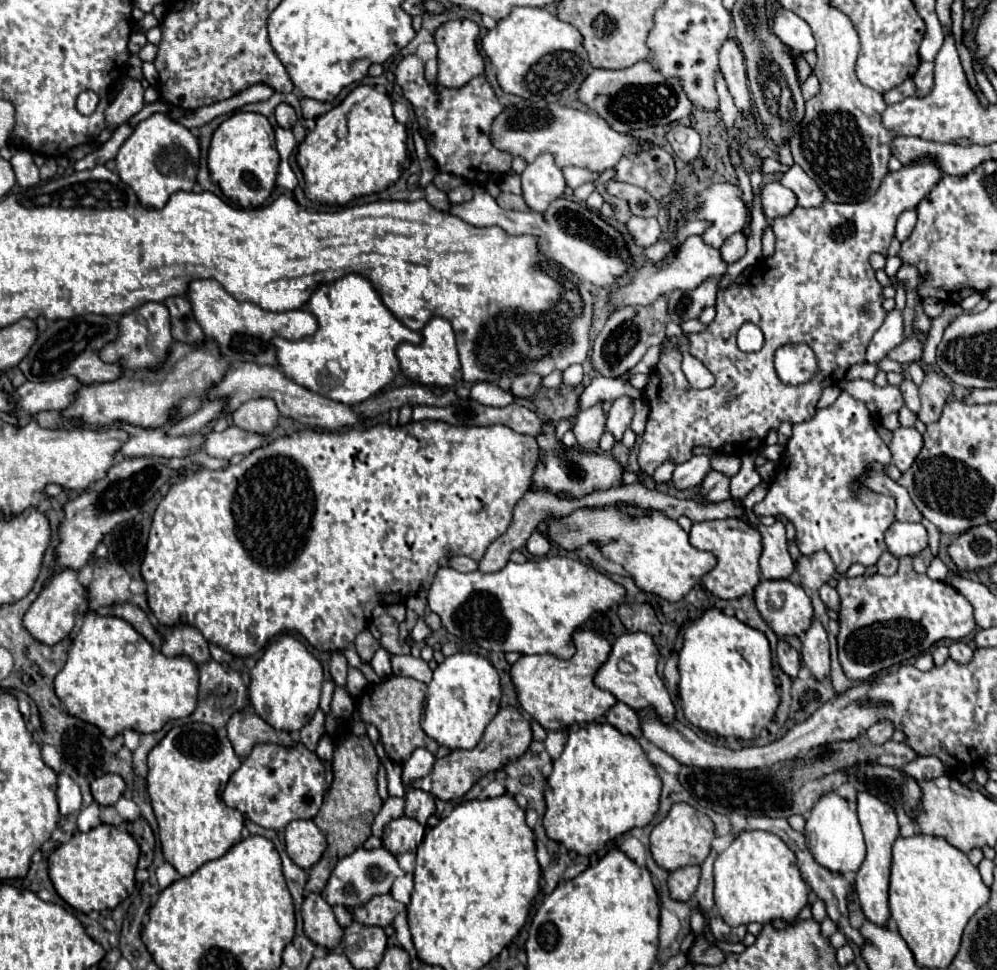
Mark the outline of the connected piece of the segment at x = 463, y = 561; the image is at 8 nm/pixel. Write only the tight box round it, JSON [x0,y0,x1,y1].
[449,556,477,572]

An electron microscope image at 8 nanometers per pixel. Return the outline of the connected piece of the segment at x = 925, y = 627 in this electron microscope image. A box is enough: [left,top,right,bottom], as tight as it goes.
[837,558,975,680]

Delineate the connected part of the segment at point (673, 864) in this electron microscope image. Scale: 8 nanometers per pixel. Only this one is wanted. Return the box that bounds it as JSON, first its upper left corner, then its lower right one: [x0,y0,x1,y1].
[651,804,715,870]

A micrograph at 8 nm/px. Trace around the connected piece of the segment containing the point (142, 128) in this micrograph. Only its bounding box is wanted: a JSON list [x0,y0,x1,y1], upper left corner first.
[115,112,199,208]

